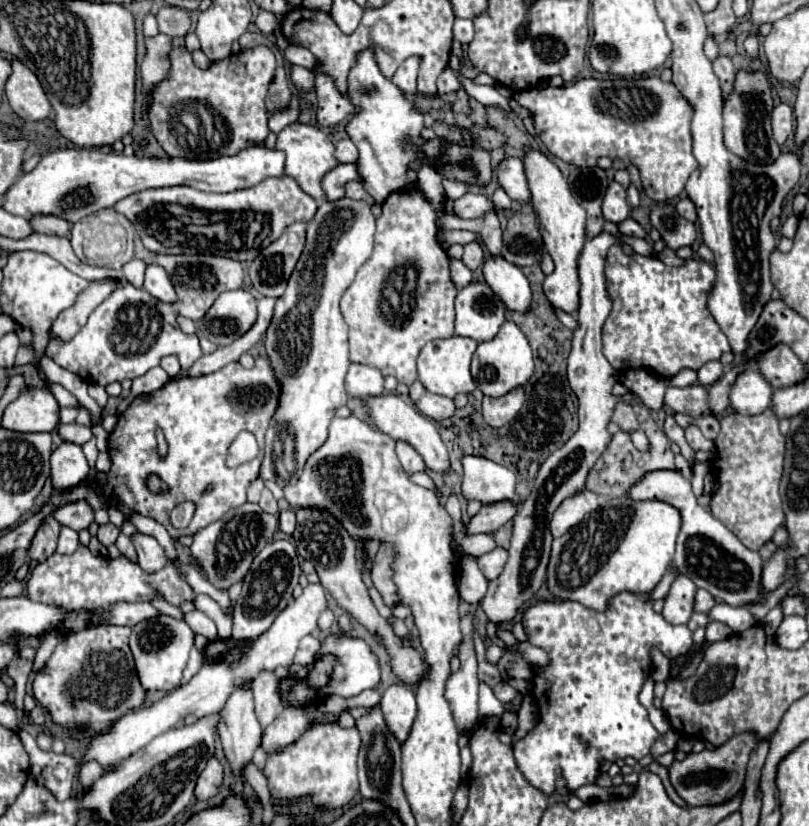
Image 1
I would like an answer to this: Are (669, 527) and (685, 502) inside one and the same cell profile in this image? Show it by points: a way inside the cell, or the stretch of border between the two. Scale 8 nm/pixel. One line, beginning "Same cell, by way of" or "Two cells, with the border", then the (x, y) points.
Two cells, with the border (639, 501), (658, 499), (659, 501), (670, 502), (671, 505), (674, 505), (680, 511), (682, 525), (671, 567)

